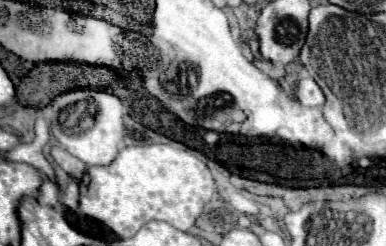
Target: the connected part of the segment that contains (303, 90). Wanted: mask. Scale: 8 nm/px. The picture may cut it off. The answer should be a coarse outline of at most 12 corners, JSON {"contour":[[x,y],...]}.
{"contour":[[314,78],[298,82],[302,106],[324,106],[324,94]]}

